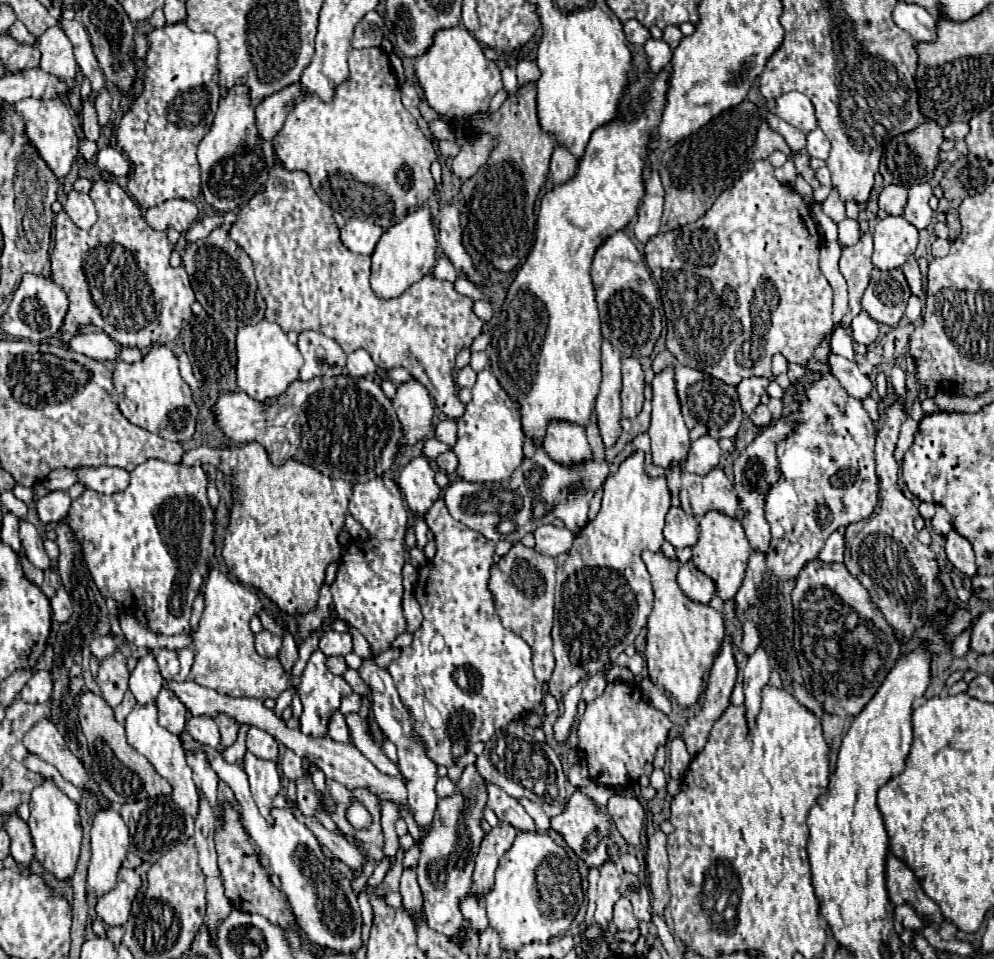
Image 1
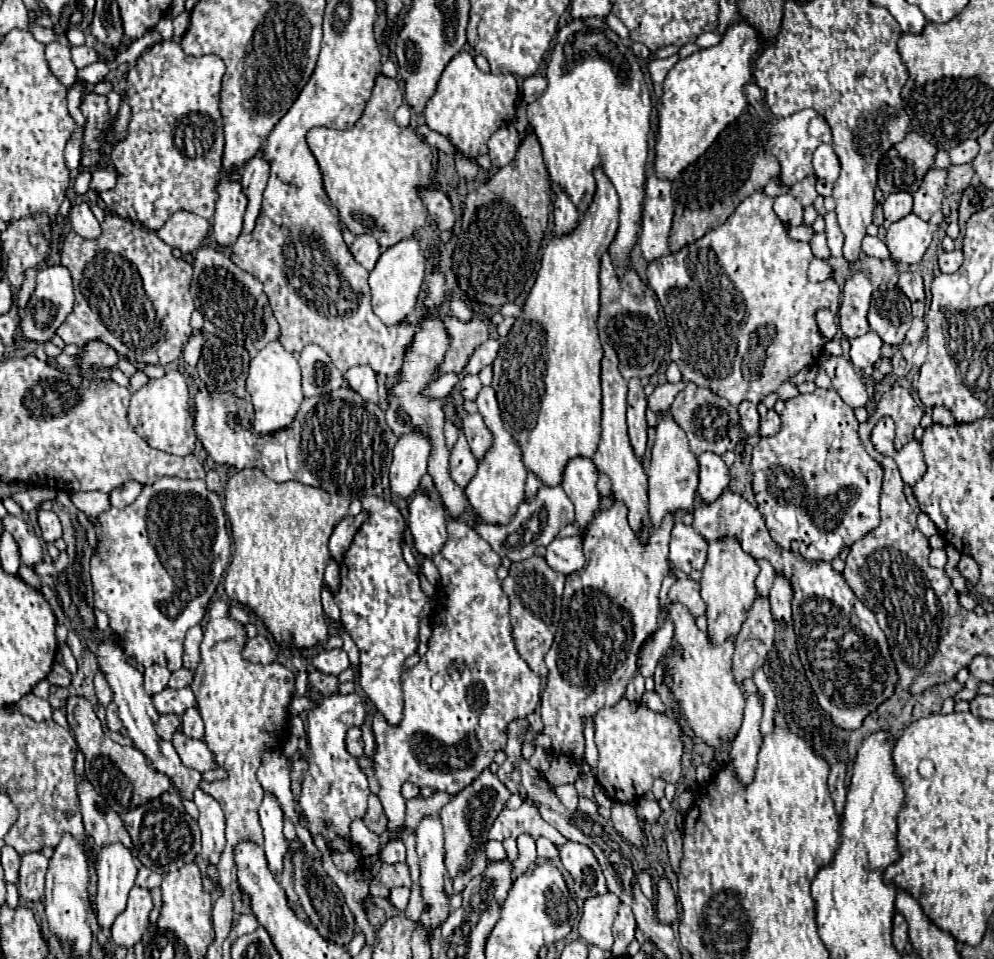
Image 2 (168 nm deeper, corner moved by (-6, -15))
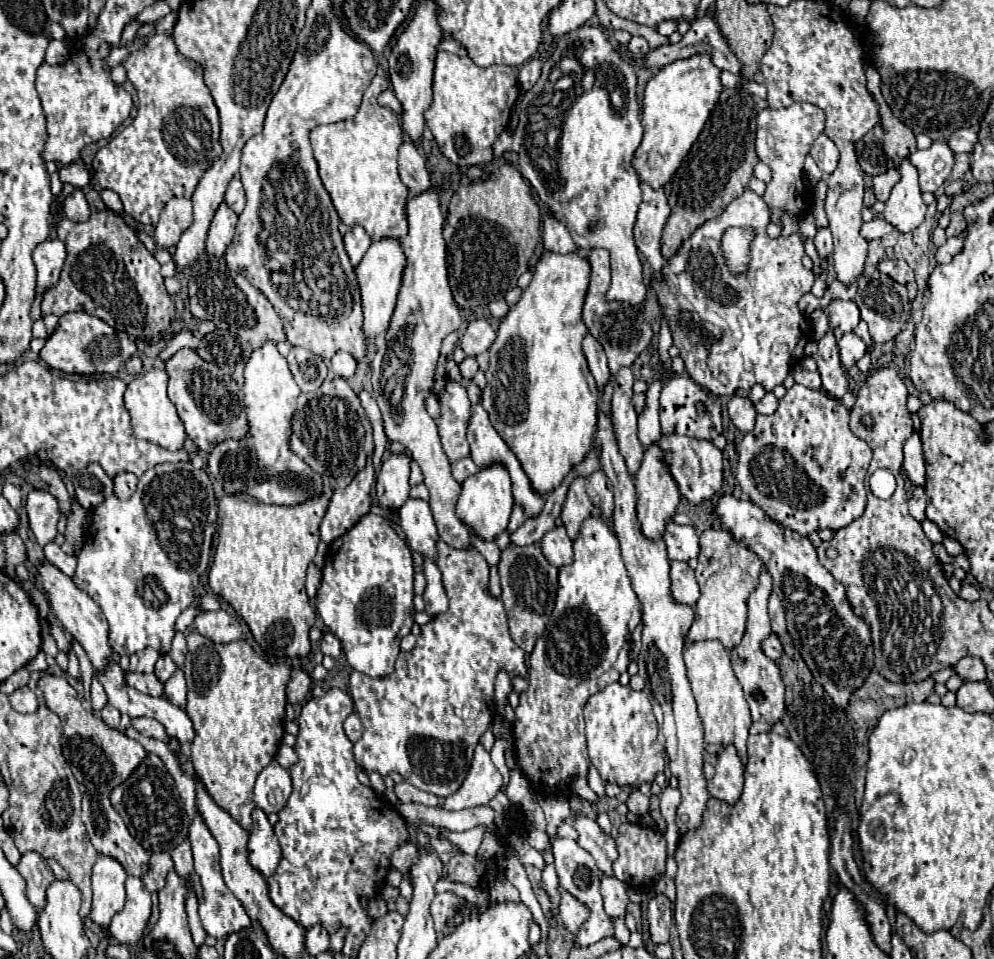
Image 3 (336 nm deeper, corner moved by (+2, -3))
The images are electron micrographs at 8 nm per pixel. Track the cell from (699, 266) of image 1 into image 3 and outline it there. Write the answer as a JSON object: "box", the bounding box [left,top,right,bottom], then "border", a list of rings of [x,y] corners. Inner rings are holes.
{"box":[653,190,815,396],"border":[[[745,190],[725,208],[725,212],[719,218],[699,226],[693,232],[693,236],[683,242],[679,252],[667,262],[663,282],[653,280],[659,304],[673,332],[673,344],[681,350],[685,370],[697,384],[701,384],[715,396],[731,396],[737,388],[751,390],[753,384],[761,384],[767,392],[771,392],[775,386],[783,384],[789,370],[803,358],[803,346],[811,336],[811,326],[797,306],[799,298],[807,294],[815,282],[813,272],[805,270],[801,264],[801,258],[805,254],[803,240],[797,234],[789,238],[769,238],[765,234],[767,224],[767,204],[755,192]],[[731,226],[747,226],[757,232],[751,244],[751,266],[743,276],[733,276],[727,270],[725,260],[721,258],[721,232],[725,232]],[[689,292],[697,298],[697,302],[689,300]],[[799,342],[801,348],[797,348]]]}

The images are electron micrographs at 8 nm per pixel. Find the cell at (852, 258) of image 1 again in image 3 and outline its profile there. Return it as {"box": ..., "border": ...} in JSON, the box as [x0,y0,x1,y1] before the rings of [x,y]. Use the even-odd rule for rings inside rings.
{"box":[827,300,861,340],"border":[[[833,300],[827,310],[829,310],[829,326],[837,340],[841,340],[845,332],[853,332],[861,320],[859,308],[851,300]]]}

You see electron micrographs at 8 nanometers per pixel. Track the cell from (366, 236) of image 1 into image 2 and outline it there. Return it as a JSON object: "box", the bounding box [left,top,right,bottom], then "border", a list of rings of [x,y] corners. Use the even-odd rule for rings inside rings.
{"box":[349,234,381,272],"border":[[[371,234],[357,236],[349,250],[351,250],[353,258],[355,258],[363,268],[367,268],[369,272],[375,268],[377,260],[379,260],[379,256],[381,256],[381,246],[377,244],[377,240],[375,240]]]}

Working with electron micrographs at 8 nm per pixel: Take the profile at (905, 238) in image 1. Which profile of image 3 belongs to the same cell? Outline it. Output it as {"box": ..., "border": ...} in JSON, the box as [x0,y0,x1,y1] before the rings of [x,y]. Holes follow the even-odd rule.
{"box":[885,158,927,232],"border":[[[905,158],[899,168],[901,180],[893,186],[889,200],[885,202],[885,220],[891,222],[899,232],[915,230],[923,220],[927,206],[921,198],[921,188],[917,182],[917,168]]]}

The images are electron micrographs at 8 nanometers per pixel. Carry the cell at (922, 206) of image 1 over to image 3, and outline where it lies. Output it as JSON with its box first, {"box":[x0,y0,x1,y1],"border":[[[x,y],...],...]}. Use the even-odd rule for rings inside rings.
{"box":[909,140,955,192],"border":[[[935,140],[927,150],[915,150],[909,160],[919,170],[919,186],[923,192],[935,192],[949,178],[955,164],[947,140]]]}

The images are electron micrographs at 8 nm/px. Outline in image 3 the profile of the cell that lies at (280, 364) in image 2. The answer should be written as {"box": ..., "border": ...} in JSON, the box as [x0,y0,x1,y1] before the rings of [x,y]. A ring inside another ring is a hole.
{"box":[207,342,327,506],"border":[[[273,342],[253,350],[245,366],[243,402],[249,420],[247,444],[241,440],[223,440],[207,454],[207,468],[211,480],[223,480],[225,494],[247,494],[265,504],[293,506],[327,492],[327,482],[319,472],[313,472],[289,448],[291,418],[301,390],[295,384],[287,360],[277,352]]]}

